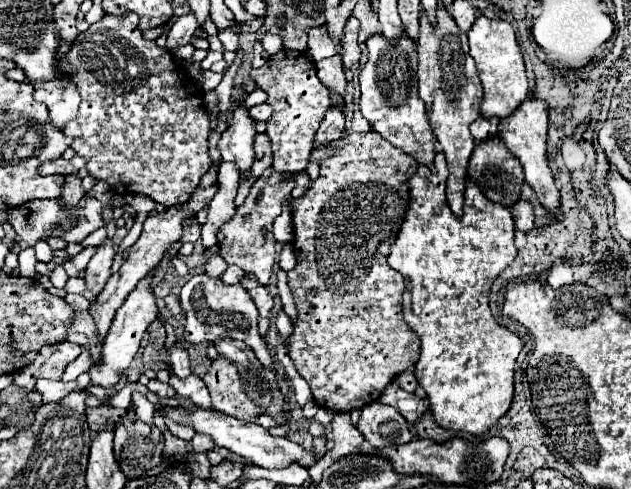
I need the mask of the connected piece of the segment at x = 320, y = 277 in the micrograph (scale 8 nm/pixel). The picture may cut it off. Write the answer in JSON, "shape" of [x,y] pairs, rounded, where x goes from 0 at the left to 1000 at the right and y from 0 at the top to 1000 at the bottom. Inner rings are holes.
{"shape":[[[591,266],[544,278],[521,299],[531,307],[531,319],[509,331],[509,360],[490,393],[464,409],[464,515],[471,544],[455,564],[474,654],[464,663],[458,728],[471,761],[490,781],[506,830],[528,843],[556,843],[601,818],[607,793],[664,736],[667,695],[639,654],[635,601],[642,573],[613,540],[616,507],[648,421],[645,372],[658,356],[661,331]]]}

